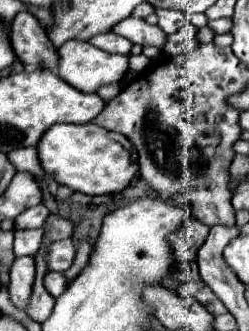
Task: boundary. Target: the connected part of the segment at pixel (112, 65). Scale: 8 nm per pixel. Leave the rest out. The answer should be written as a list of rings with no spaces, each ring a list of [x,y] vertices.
[[[71,39],[59,47],[59,77],[83,93],[95,93],[101,85],[121,81],[127,73],[127,67],[129,67],[127,55],[113,55],[113,53],[101,51],[89,41]]]

